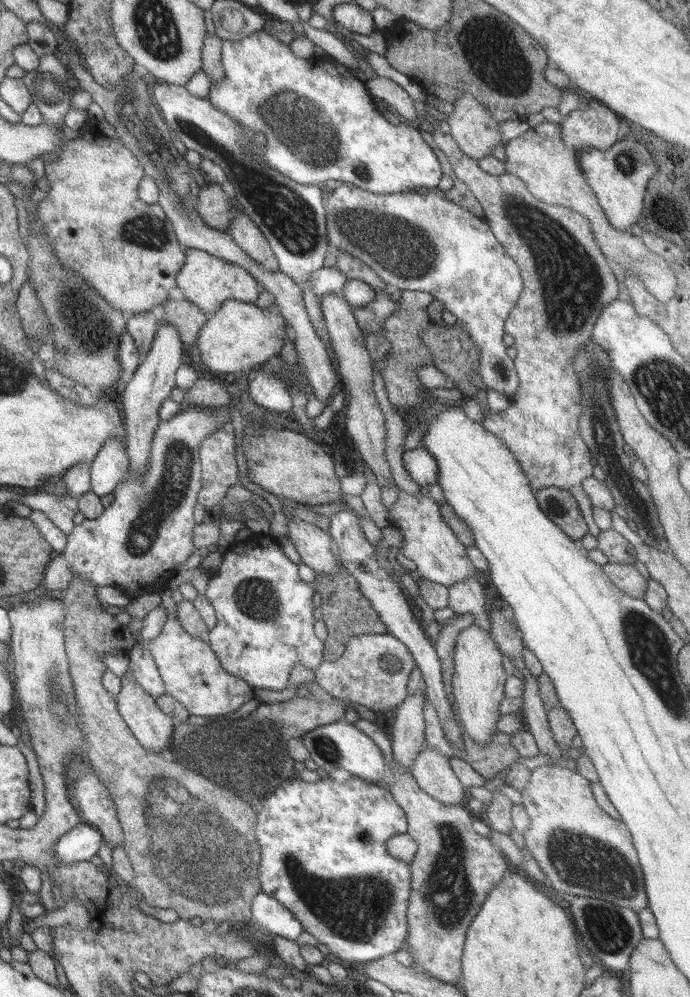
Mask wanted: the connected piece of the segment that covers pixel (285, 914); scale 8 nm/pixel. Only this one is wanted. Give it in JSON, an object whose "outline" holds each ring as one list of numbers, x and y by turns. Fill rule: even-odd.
{"outline":[[264,891,254,896,251,913,252,921,268,933,293,941,302,934,301,922,279,900]]}

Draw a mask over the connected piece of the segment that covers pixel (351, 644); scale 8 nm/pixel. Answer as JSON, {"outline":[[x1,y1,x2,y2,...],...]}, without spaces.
{"outline":[[386,633,357,635,347,642,345,651,334,662,323,660,316,667,311,682,315,681,336,699,382,712,396,708,406,699,414,666,412,653,394,636]]}

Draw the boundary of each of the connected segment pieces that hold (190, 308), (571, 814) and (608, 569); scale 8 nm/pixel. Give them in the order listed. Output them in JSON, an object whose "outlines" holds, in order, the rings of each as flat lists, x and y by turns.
{"outlines":[[[184,299,168,300,163,303,164,315,159,324,173,324,178,331,180,340,186,344,194,344,198,332,211,313,202,312,195,304]],[[559,764,542,765,531,772,530,780,520,792,523,796,521,805,531,820,528,831,522,834,526,847,546,875,546,883,556,891,613,902,618,906,631,908,636,913,649,908,641,864,630,840,631,833,622,819,612,818,598,806,589,780]],[[618,563,602,565,602,572,618,590,632,598,644,598,647,580,638,572,634,564]]]}

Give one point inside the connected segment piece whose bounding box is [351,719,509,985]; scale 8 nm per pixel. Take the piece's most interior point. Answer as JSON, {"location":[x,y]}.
{"location":[454,869]}

